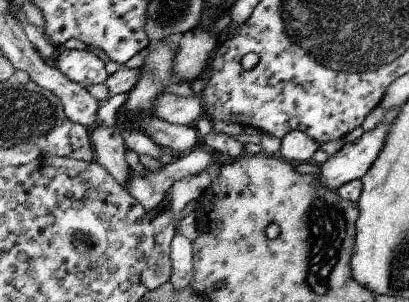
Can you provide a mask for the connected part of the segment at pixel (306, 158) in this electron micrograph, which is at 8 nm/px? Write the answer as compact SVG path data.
M290 131L281 139L278 156L291 164L308 163L313 162L312 156L318 149L318 142L305 132Z

